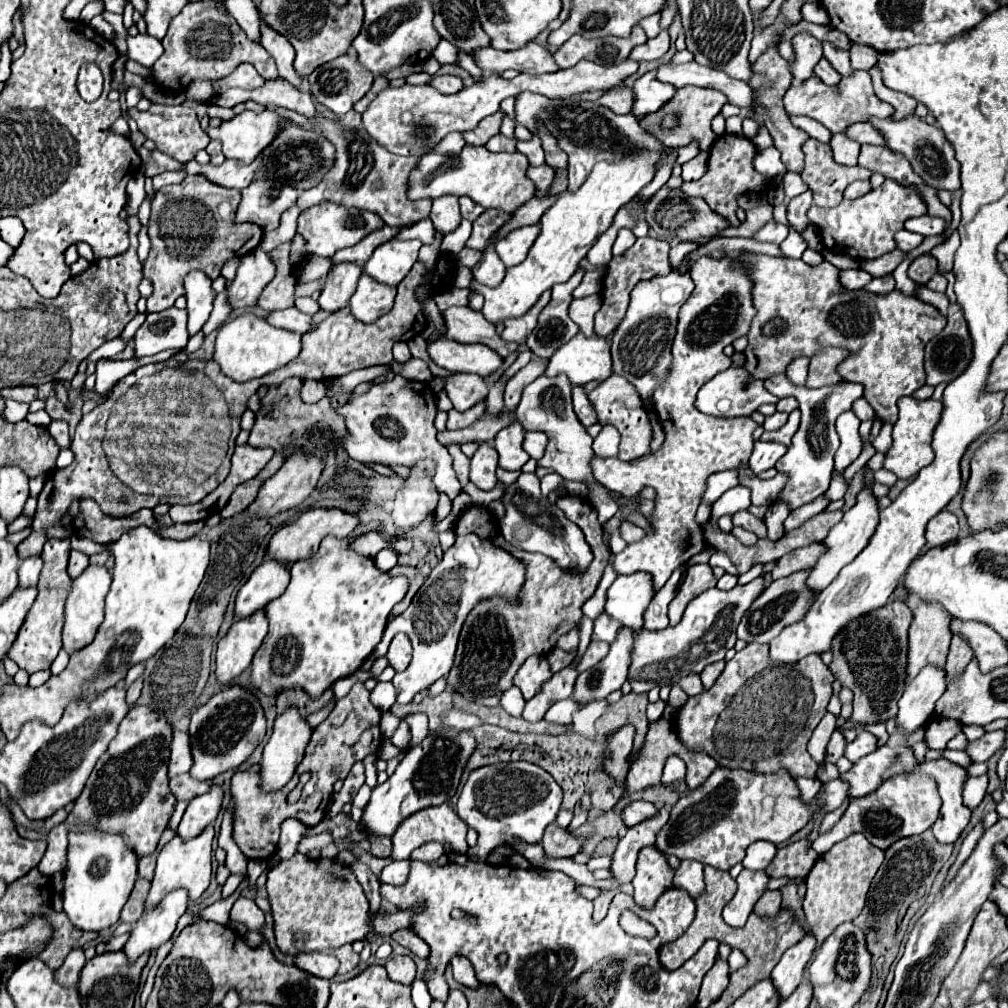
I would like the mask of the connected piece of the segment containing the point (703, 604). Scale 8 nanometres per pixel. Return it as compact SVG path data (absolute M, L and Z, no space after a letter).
M764 576L754 578L744 586L734 586L732 590L710 588L694 598L682 620L676 626L668 626L664 630L638 630L634 632L634 648L632 662L628 668L628 682L632 684L632 692L648 692L654 686L676 684L686 674L700 674L704 666L722 660L726 654L726 642L732 644L732 636L740 618L750 610L752 602L764 592Z

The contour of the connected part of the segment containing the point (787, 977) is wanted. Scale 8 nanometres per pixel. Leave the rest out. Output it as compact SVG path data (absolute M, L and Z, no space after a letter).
M806 934L798 942L798 946L792 946L790 950L786 950L782 960L772 970L772 982L780 994L780 1000L788 998L800 986L804 978L804 966L812 958L814 946L816 946L816 940L810 934Z

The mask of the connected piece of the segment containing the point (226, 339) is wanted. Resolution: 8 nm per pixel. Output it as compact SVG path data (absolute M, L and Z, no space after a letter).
M242 314L230 322L226 322L216 336L216 348L212 360L222 368L222 372L234 382L248 382L254 378L262 378L288 362L292 362L300 354L300 334L274 328L264 318L256 314Z

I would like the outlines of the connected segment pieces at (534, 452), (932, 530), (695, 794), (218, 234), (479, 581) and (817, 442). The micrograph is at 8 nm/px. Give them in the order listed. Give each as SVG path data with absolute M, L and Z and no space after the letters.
M526 432L524 450L530 454L530 458L540 460L542 454L544 454L544 450L546 450L546 444L548 444L546 434L542 434L542 432Z
M942 510L940 514L936 514L928 522L926 540L928 540L928 546L930 548L942 546L942 544L948 544L948 542L954 542L958 536L960 536L958 518L952 512L948 512L948 510Z
M716 768L702 788L686 792L674 804L668 824L658 832L656 846L664 854L674 854L682 860L698 860L720 870L730 870L744 860L746 848L752 842L786 842L812 818L818 802L822 802L826 810L836 810L848 800L848 790L848 782L840 778L832 780L824 784L824 794L818 794L818 800L806 808L798 798L796 782L784 770L762 776L748 770Z
M188 174L180 184L170 184L160 188L152 198L152 214L148 222L148 236L152 240L152 250L142 264L142 274L154 286L152 296L148 298L148 312L160 312L174 306L176 298L184 294L184 278L192 270L204 270L212 280L220 276L220 270L226 260L242 258L254 250L262 240L262 228L256 224L238 224L236 208L242 196L238 190L218 186L210 182L204 174Z
M474 532L458 536L452 548L444 552L444 558L436 564L436 568L430 572L422 588L416 592L412 604L388 624L382 636L384 642L390 642L392 634L404 632L412 640L414 648L410 666L392 678L392 684L398 692L396 702L398 704L412 702L416 692L426 690L432 682L448 674L454 662L456 642L462 624L478 602L494 596L516 602L520 600L524 580L526 580L524 560L514 558L508 550L502 550L490 538L480 538Z
M778 376L778 378L768 378L764 382L766 390L772 392L774 396L782 398L782 396L796 396L800 410L802 410L802 426L798 428L798 432L792 438L792 446L788 448L788 452L776 462L776 470L778 472L786 472L790 476L786 490L782 490L780 498L788 500L792 510L808 504L812 500L816 500L818 496L822 496L832 480L832 470L834 470L834 454L840 446L834 422L836 418L850 410L854 400L862 398L864 386L858 382L850 382L850 380L842 380L836 382L832 386L824 386L824 388L806 388L806 386L794 386L788 382L786 376Z

